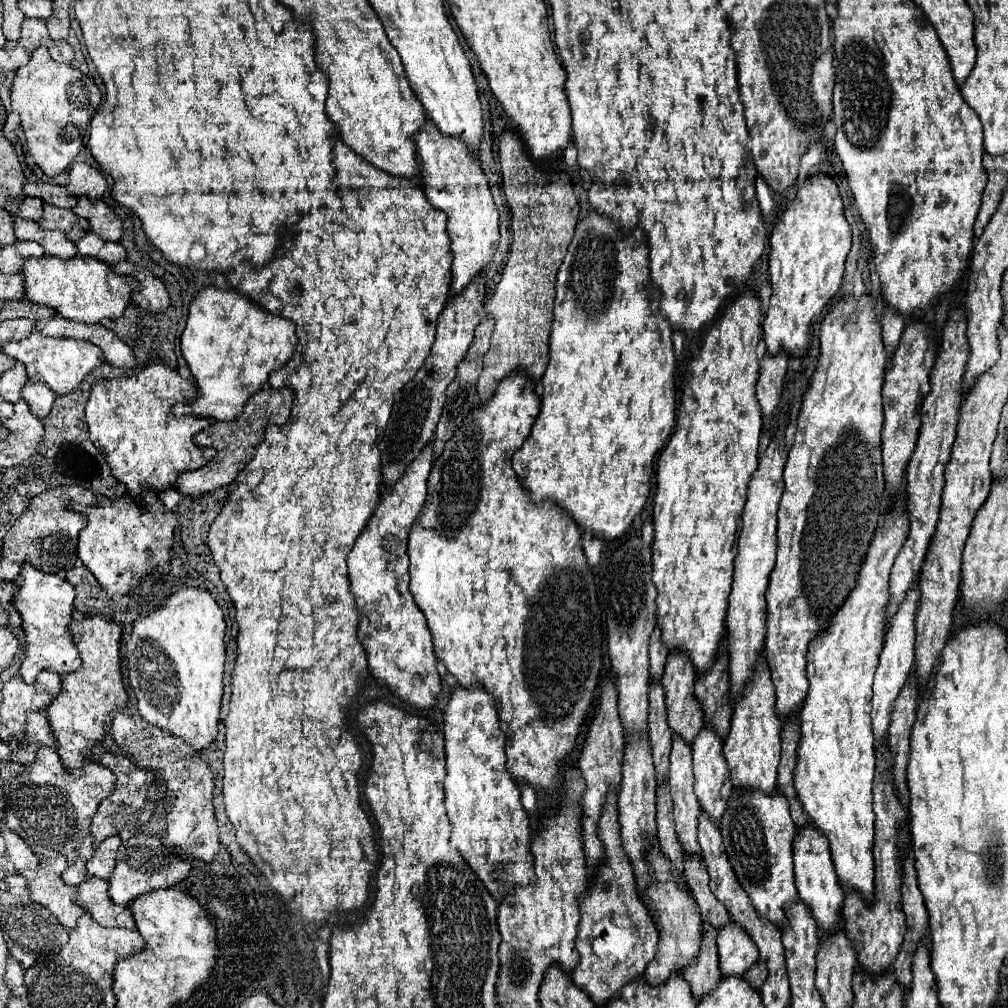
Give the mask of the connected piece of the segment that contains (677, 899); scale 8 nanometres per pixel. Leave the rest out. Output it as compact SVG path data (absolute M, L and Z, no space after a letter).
M654 842L654 846L648 852L648 860L654 866L654 874L656 880L650 884L646 896L650 898L650 902L654 904L654 908L658 910L658 932L660 932L660 946L656 952L656 958L648 964L646 972L644 972L644 982L648 986L660 986L664 984L674 972L684 970L686 966L690 966L696 956L698 956L698 948L700 948L700 940L702 940L702 920L700 920L700 912L698 912L698 904L692 900L692 896L682 890L680 886L676 886L672 882L672 874L670 874L670 862L662 856L658 842Z

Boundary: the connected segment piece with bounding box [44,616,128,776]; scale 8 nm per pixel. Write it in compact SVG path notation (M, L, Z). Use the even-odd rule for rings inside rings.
M84 616L82 620L70 622L72 640L82 656L82 666L76 672L62 676L62 692L46 706L44 714L50 718L50 728L56 738L56 752L62 760L62 766L72 770L74 776L82 774L82 760L90 756L90 746L98 744L114 712L120 712L128 694L122 684L120 674L120 634L122 630L102 616Z

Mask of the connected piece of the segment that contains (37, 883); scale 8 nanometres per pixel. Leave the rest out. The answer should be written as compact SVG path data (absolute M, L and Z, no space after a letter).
M58 854L56 858L40 860L36 872L28 872L24 876L30 890L30 898L36 904L48 908L64 928L74 928L76 920L84 914L84 910L74 904L74 888L66 886L60 878L66 866L66 858Z

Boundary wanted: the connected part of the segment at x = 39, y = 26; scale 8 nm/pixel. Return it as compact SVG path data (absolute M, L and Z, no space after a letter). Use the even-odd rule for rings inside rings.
M24 18L22 22L22 34L18 44L22 44L26 50L38 48L38 44L50 44L50 36L46 30L46 22L38 18Z

